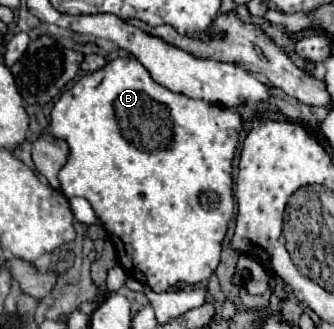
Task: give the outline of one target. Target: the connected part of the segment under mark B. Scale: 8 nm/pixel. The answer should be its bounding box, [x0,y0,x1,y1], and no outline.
[50,58,242,292]

